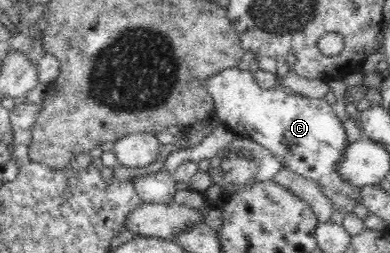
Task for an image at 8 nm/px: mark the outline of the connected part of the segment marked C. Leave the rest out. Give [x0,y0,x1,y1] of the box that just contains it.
[205,66,362,218]

